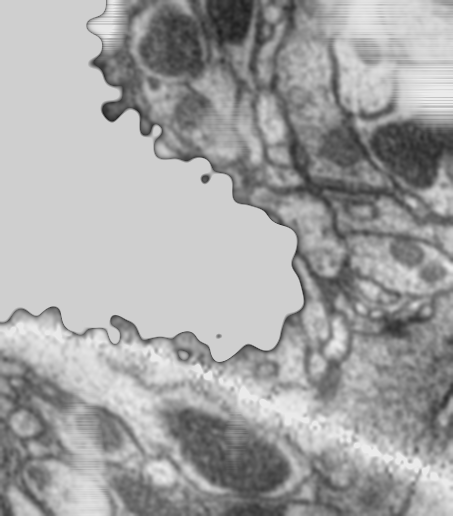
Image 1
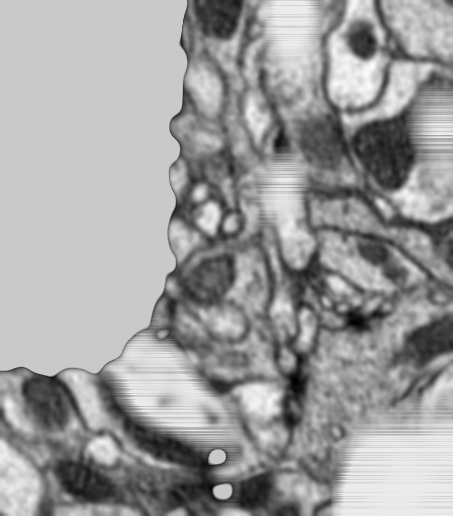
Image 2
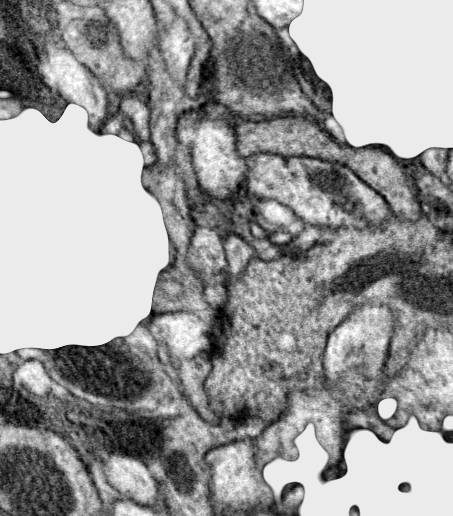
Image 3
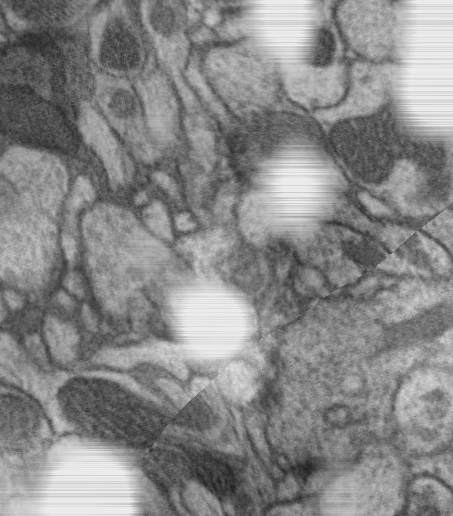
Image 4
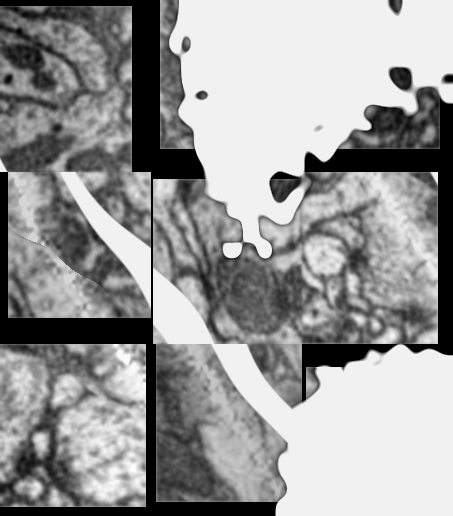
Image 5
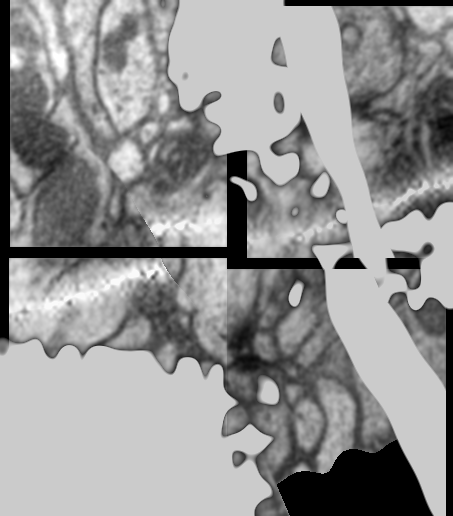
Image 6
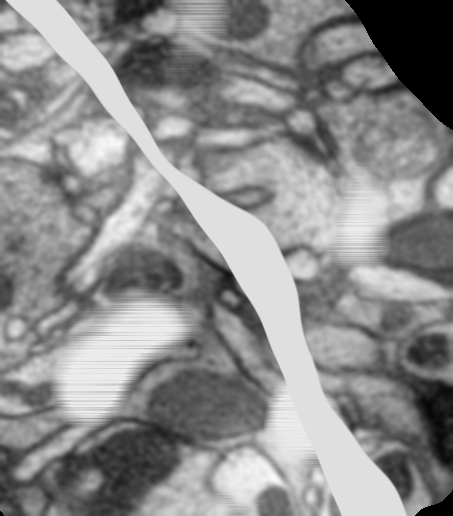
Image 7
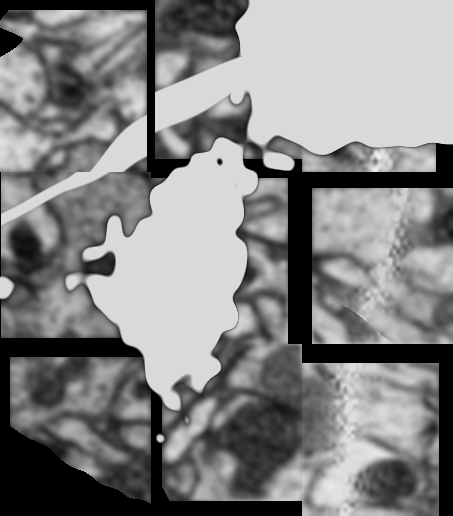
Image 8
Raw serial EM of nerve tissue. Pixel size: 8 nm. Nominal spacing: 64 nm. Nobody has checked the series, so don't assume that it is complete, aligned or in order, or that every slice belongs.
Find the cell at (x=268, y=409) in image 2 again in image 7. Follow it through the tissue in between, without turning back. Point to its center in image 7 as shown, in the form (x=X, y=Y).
(x=101, y=147)

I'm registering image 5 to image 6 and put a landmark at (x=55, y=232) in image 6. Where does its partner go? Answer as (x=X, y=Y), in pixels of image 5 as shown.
(x=230, y=277)

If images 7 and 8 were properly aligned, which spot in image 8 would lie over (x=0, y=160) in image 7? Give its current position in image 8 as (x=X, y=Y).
(x=73, y=145)

